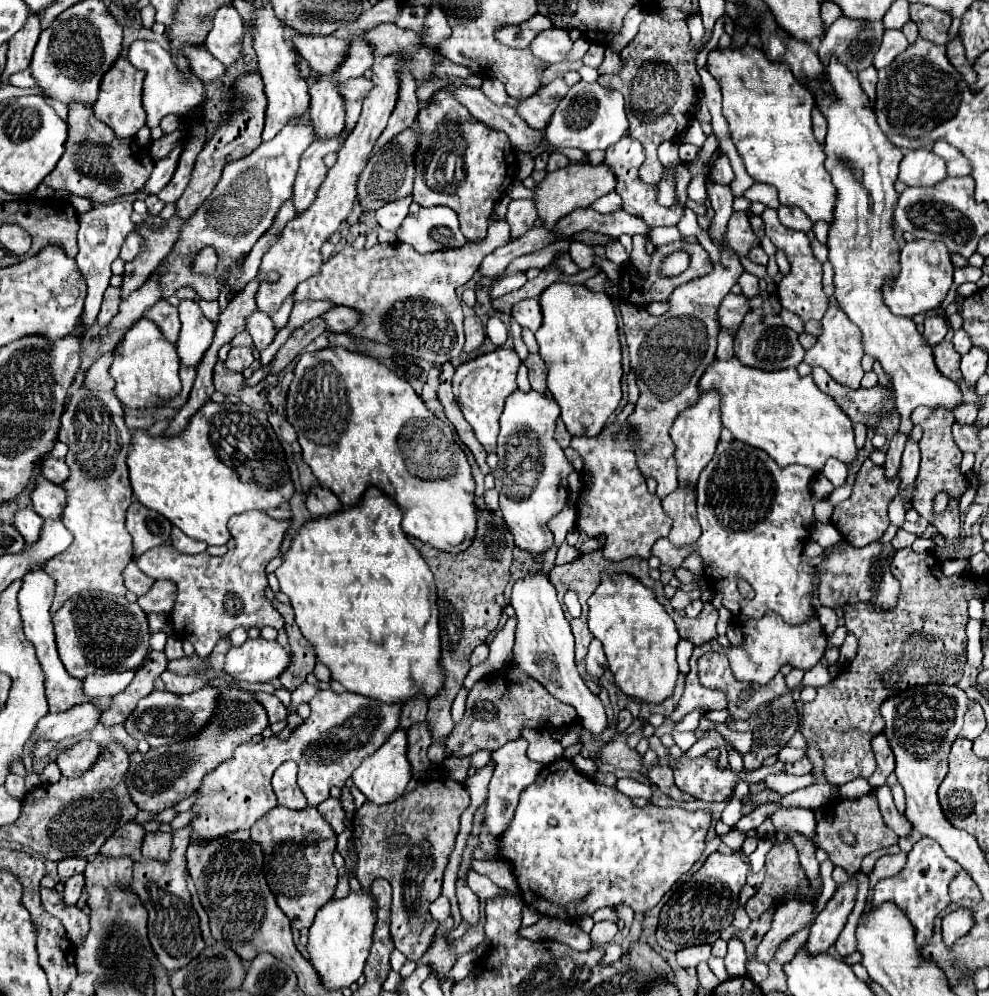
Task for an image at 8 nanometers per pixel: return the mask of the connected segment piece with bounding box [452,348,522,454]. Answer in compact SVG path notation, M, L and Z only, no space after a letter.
M496 348L494 352L482 354L474 360L468 360L464 364L460 364L454 372L452 378L452 390L456 396L456 402L462 408L462 414L466 418L466 422L472 426L478 442L484 446L484 450L488 454L496 454L496 438L498 438L498 418L504 410L504 402L506 398L518 390L516 384L516 374L520 368L520 358L514 350L506 350L506 348Z

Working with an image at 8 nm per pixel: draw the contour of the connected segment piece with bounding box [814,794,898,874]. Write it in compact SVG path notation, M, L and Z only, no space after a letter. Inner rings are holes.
M866 794L862 798L854 798L854 800L836 800L828 810L826 814L816 822L816 838L814 838L814 846L816 848L822 848L830 854L830 860L836 864L836 866L842 866L848 874L854 874L860 870L860 862L864 856L868 856L870 852L874 850L880 850L880 848L888 848L892 844L898 842L898 836L884 824L884 818L880 814L880 808L878 808L878 802L876 802L876 796L874 794ZM848 830L854 834L856 842L850 846L842 840L842 832Z

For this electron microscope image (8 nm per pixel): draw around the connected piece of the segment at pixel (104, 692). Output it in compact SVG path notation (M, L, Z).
M120 672L120 674L110 674L110 676L88 676L84 680L84 694L92 698L102 698L102 696L114 696L122 692L134 678L134 672Z

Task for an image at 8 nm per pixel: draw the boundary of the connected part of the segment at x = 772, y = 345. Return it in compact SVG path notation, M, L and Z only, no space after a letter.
M760 308L750 310L734 336L734 352L736 358L744 366L760 368L760 370L782 370L790 366L798 366L804 358L804 348L798 342L798 334L784 326L780 316L768 316Z

